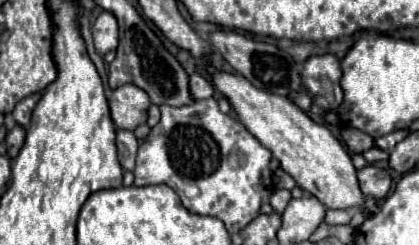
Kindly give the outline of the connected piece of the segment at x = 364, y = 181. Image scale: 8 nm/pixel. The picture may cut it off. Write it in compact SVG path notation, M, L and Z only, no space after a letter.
M367 165L367 167L359 169L357 177L359 177L361 191L367 197L375 197L375 199L383 199L393 183L389 169L381 169L375 165Z

